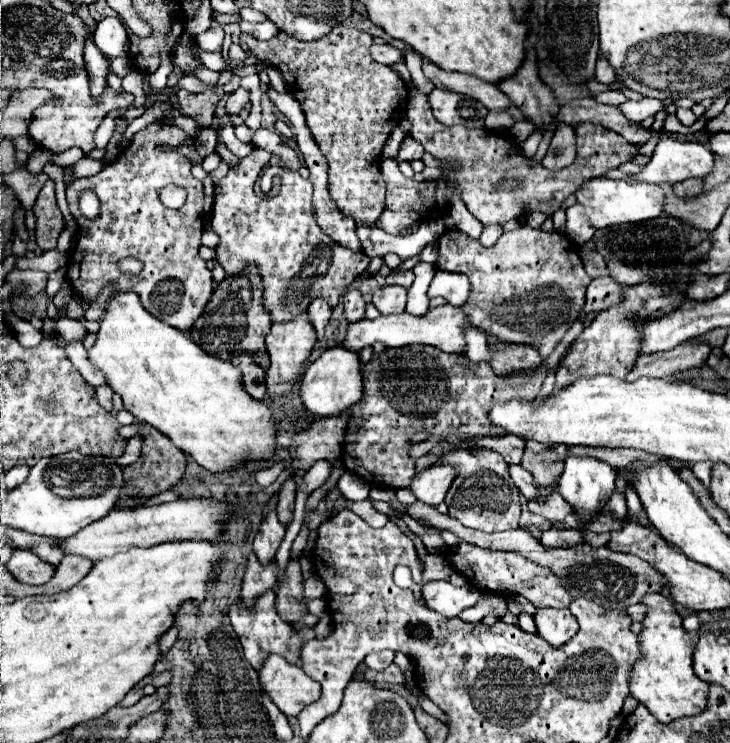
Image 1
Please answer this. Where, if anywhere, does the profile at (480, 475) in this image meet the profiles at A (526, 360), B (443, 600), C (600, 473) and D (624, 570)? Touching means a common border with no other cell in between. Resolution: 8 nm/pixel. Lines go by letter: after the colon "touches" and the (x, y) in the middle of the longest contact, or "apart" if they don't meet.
A: apart
B: apart
C: apart
D: touches (478, 528)

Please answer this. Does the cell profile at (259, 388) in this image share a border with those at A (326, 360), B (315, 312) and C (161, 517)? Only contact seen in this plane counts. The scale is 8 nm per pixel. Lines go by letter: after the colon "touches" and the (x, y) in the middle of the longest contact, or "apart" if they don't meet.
A: apart
B: apart
C: apart

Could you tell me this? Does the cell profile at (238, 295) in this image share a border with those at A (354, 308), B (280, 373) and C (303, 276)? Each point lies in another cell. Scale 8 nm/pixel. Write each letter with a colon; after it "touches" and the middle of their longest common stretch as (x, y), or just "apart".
A: apart
B: touches (265, 336)
C: touches (262, 284)

